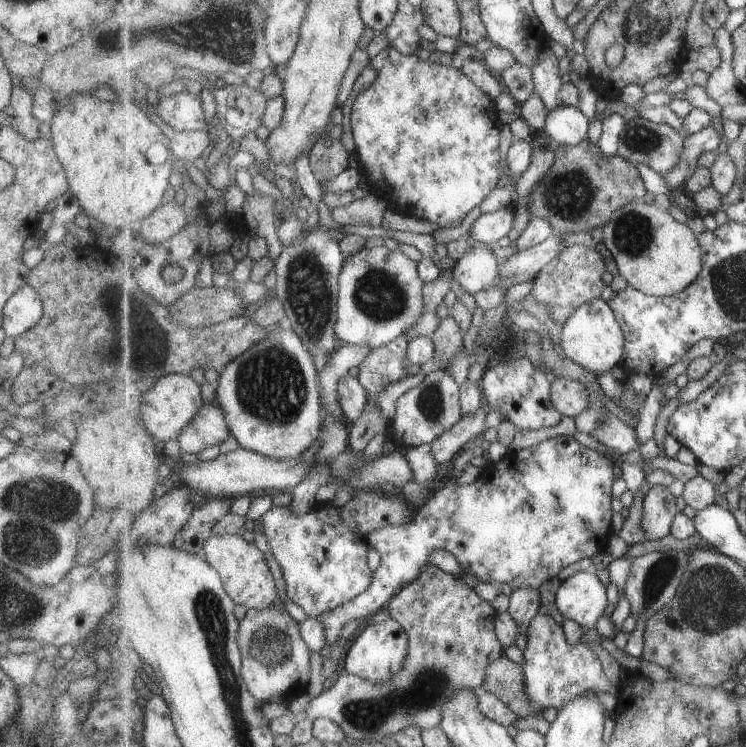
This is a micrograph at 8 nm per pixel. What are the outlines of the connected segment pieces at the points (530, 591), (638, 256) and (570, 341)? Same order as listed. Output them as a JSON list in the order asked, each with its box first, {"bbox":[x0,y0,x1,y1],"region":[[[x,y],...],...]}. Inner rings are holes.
[{"bbox":[508,587,541,652],"region":[[[521,587],[514,590],[509,597],[508,611],[519,624],[519,636],[515,645],[524,652],[527,648],[529,626],[541,608],[541,594],[538,589]]]},{"bbox":[603,201,704,297],"region":[[[633,201],[612,213],[611,220],[603,227],[603,242],[616,261],[619,273],[628,285],[648,295],[656,297],[671,296],[685,290],[701,274],[704,261],[704,249],[701,248],[698,235],[685,223],[678,222],[667,209]]]},{"bbox":[560,298,626,375],"region":[[[600,298],[580,306],[567,324],[563,325],[560,334],[560,346],[564,354],[598,375],[613,370],[615,366],[621,366],[626,353],[625,342],[624,330],[615,311],[608,302]]]}]

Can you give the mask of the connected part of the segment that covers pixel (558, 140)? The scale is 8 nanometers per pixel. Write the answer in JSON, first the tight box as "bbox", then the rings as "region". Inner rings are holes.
{"bbox":[545,104,589,146],"region":[[[563,104],[549,112],[545,135],[557,146],[577,146],[587,138],[589,122],[578,106]]]}

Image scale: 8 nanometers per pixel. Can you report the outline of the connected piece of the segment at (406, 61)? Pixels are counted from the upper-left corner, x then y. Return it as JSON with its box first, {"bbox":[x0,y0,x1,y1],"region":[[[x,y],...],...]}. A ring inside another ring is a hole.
{"bbox":[350,47,503,228],"region":[[[387,47],[376,57],[370,58],[370,65],[377,70],[377,74],[367,85],[362,88],[360,85],[356,89],[354,103],[350,114],[350,124],[355,140],[355,149],[359,153],[361,162],[361,174],[366,176],[369,191],[379,200],[383,200],[387,209],[397,211],[401,214],[410,214],[421,220],[429,220],[433,224],[439,224],[443,228],[456,226],[465,220],[465,216],[479,206],[495,188],[500,185],[499,178],[503,174],[501,171],[501,154],[499,154],[499,142],[501,142],[501,122],[499,114],[496,113],[495,103],[489,94],[480,90],[479,86],[462,71],[448,65],[435,64],[431,61],[423,61],[417,54],[407,55],[399,52],[397,48]]]}

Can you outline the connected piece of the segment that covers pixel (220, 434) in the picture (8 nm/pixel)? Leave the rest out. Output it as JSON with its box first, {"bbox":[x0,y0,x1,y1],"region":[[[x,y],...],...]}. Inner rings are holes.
{"bbox":[177,396,231,454],"region":[[[216,396],[215,400],[203,404],[203,408],[179,434],[177,440],[183,451],[197,454],[209,446],[221,444],[231,434],[228,416]]]}

